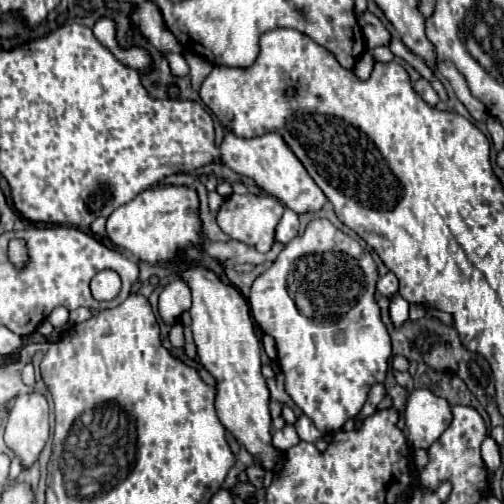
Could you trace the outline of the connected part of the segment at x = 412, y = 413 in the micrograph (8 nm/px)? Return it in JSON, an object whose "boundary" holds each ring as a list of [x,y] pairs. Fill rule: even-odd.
{"boundary":[[[428,388],[412,390],[406,398],[406,442],[418,448],[430,448],[434,440],[452,422],[450,404],[444,398],[434,396]]]}

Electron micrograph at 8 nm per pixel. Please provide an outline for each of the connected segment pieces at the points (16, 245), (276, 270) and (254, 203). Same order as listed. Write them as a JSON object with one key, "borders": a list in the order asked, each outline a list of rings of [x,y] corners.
{"borders":[[[[10,240],[8,244],[8,258],[16,268],[24,268],[28,264],[28,248],[24,240]]],[[[312,220],[304,234],[284,246],[270,270],[254,280],[248,298],[256,324],[264,334],[274,336],[276,340],[286,394],[324,434],[342,430],[344,422],[362,410],[370,388],[384,382],[388,358],[392,354],[390,336],[380,320],[380,308],[374,300],[378,270],[374,260],[360,258],[362,246],[354,238],[334,228],[330,220]]],[[[230,194],[220,212],[218,212],[218,224],[220,228],[234,240],[240,240],[248,246],[254,246],[258,250],[270,250],[270,246],[274,244],[274,230],[276,230],[276,224],[280,222],[280,216],[282,216],[284,208],[280,206],[278,200],[270,198],[270,196],[254,196],[254,194]]]]}

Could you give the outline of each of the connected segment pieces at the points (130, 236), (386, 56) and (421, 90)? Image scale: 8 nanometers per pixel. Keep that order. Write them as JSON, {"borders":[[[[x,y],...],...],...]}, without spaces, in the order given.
{"borders":[[[[160,186],[140,192],[128,204],[116,208],[106,222],[106,236],[120,248],[132,252],[148,264],[166,264],[176,258],[178,250],[200,244],[198,196],[186,186]]],[[[376,46],[376,48],[370,50],[370,54],[372,54],[374,62],[380,62],[380,64],[386,64],[386,62],[392,62],[394,60],[392,52],[386,46]]],[[[420,78],[420,80],[416,82],[414,90],[416,90],[416,94],[418,94],[426,104],[430,104],[430,106],[436,106],[436,104],[438,104],[438,94],[434,92],[432,84],[430,84],[426,78]]]]}

